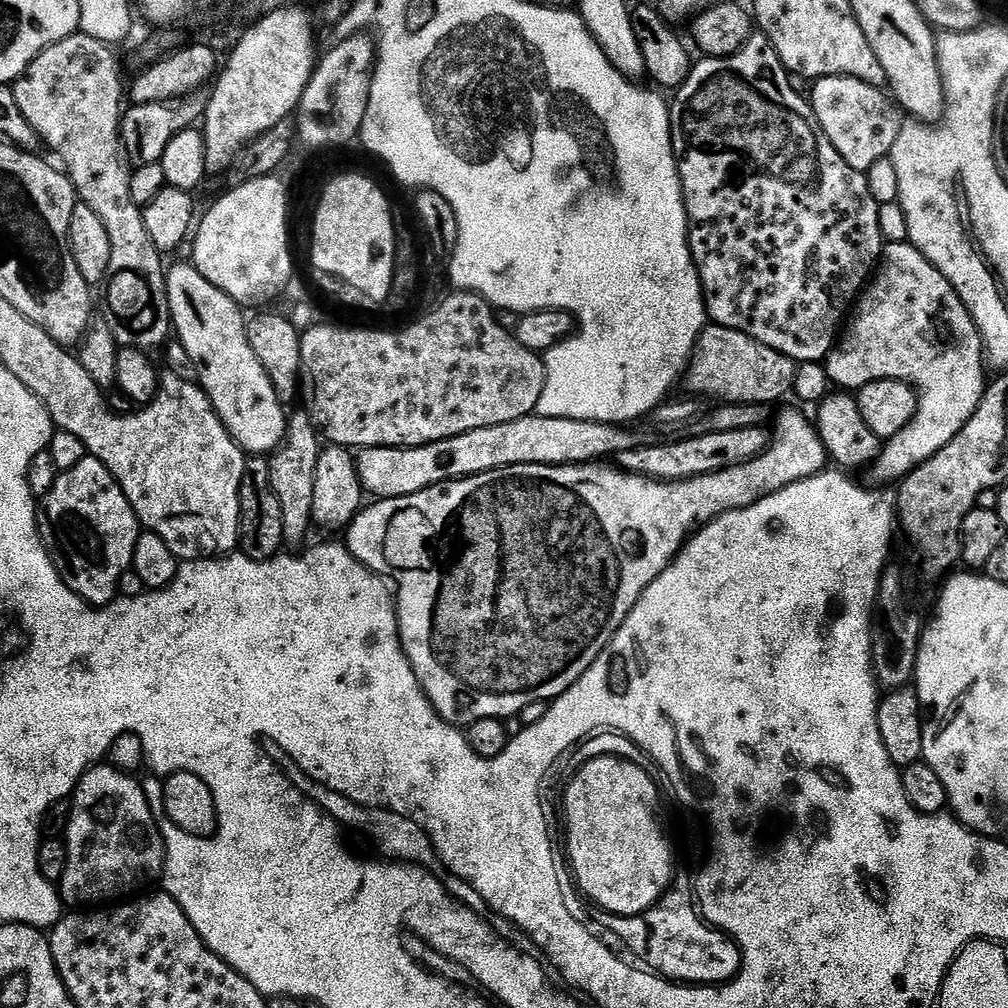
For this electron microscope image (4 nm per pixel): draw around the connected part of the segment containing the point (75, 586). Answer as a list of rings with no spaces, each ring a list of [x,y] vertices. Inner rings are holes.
[[[87,454],[82,462],[78,462],[78,466],[57,475],[54,486],[48,491],[42,504],[42,536],[58,560],[60,555],[59,563],[62,568],[64,563],[63,571],[67,573],[64,576],[64,585],[74,595],[83,598],[89,606],[103,606],[117,599],[120,579],[124,572],[131,569],[134,546],[141,531],[142,525],[137,520],[136,511],[130,506],[122,486],[118,486],[118,482],[110,474],[110,470],[106,470],[101,460]]]

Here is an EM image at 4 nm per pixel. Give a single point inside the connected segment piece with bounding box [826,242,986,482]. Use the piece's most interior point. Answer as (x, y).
(909, 319)

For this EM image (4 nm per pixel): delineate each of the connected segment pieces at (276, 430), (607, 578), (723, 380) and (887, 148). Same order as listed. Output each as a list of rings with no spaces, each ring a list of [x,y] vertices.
[[[192,262],[176,264],[173,268],[171,265],[166,279],[175,335],[195,362],[198,383],[210,398],[220,421],[245,453],[275,452],[288,431],[289,417],[284,416],[285,405],[250,346],[241,306],[208,282]]]
[[[784,412],[779,416],[780,413],[774,420],[776,432],[774,428],[770,445],[759,459],[693,480],[652,481],[586,464],[523,464],[490,470],[477,476],[466,476],[462,480],[447,480],[418,494],[389,500],[377,499],[372,505],[369,503],[361,507],[359,514],[346,529],[346,547],[359,564],[394,585],[396,620],[400,623],[400,645],[404,647],[404,653],[412,664],[424,697],[432,704],[432,709],[440,715],[441,720],[453,726],[467,726],[479,720],[504,720],[508,716],[516,718],[522,710],[526,710],[526,706],[534,702],[557,700],[570,685],[582,678],[582,674],[594,663],[598,654],[602,654],[602,650],[612,641],[630,610],[634,610],[638,598],[642,598],[646,586],[650,586],[650,582],[654,582],[658,574],[670,567],[672,559],[678,555],[697,526],[706,525],[724,512],[750,506],[794,482],[802,482],[825,471],[826,453],[824,444],[816,433],[815,423],[809,417],[807,420],[800,412]]]
[[[712,324],[705,327],[692,353],[690,380],[692,376],[694,391],[717,396],[717,401],[726,404],[775,405],[776,400],[792,392],[797,367],[797,361],[750,338],[745,332]]]
[[[823,76],[811,88],[810,103],[826,138],[830,138],[834,150],[838,150],[854,170],[867,174],[874,162],[891,153],[894,138],[900,133],[902,112],[883,87],[867,84],[853,76]]]

